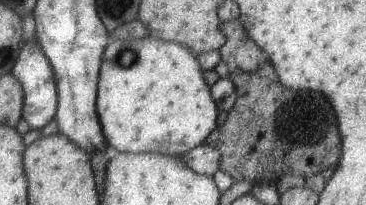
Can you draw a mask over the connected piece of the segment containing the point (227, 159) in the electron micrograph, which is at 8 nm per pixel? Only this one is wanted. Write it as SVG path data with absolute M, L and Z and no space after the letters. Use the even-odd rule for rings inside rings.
M267 59L254 72L230 67L227 77L235 86L235 103L227 112L223 124L216 125L203 140L219 150L221 171L253 185L260 183L260 180L277 183L278 178L284 178L284 168L294 168L294 164L302 164L302 177L318 168L337 164L341 140L336 128L336 116L330 102L326 102L322 94L282 86ZM270 152L272 158L264 158L264 154L268 156Z

